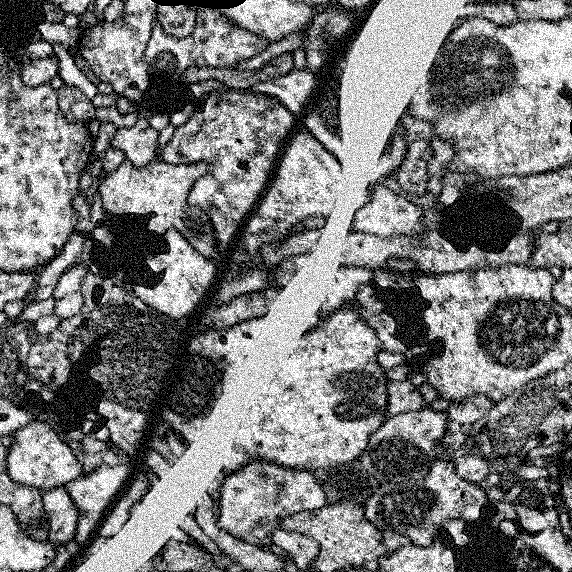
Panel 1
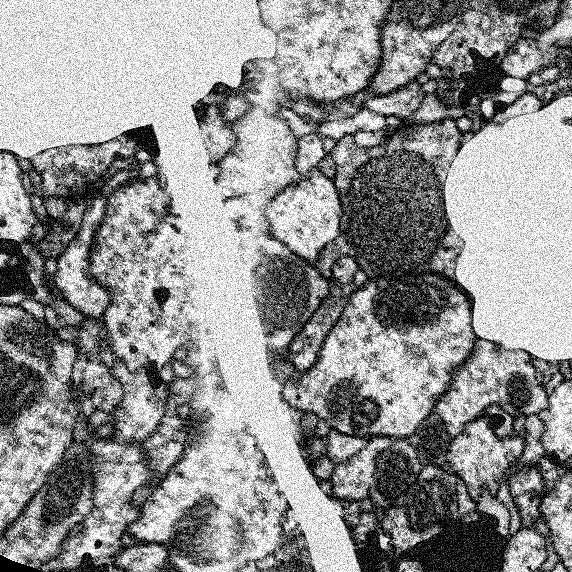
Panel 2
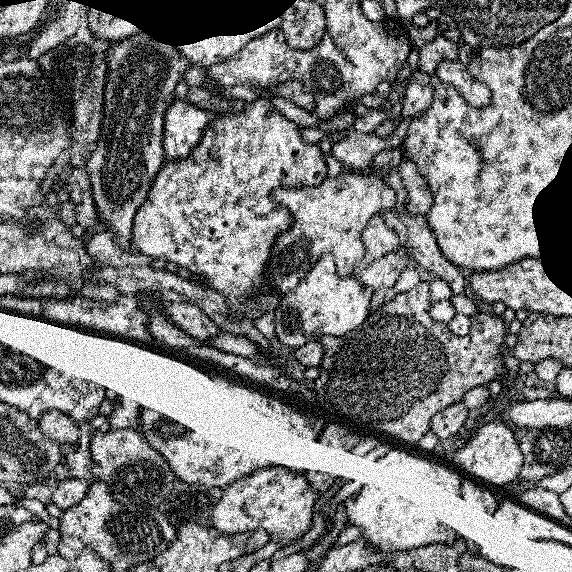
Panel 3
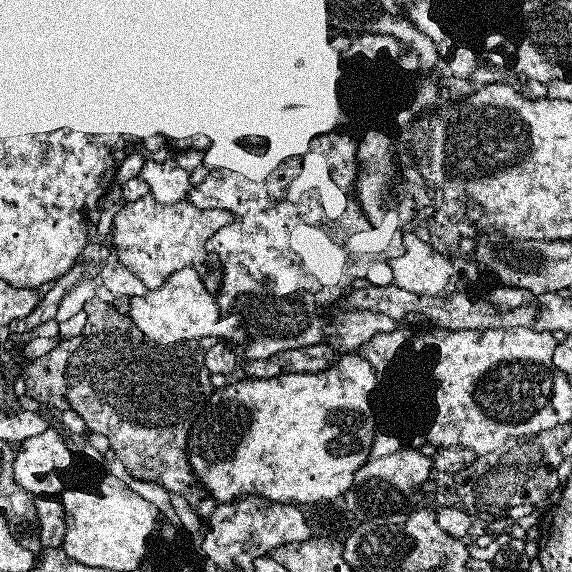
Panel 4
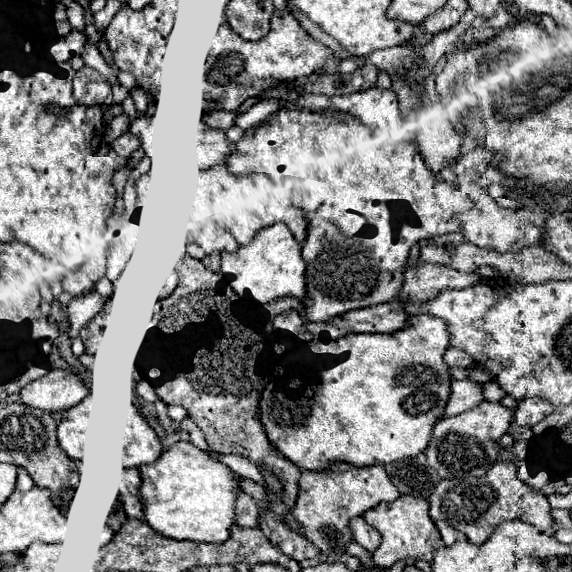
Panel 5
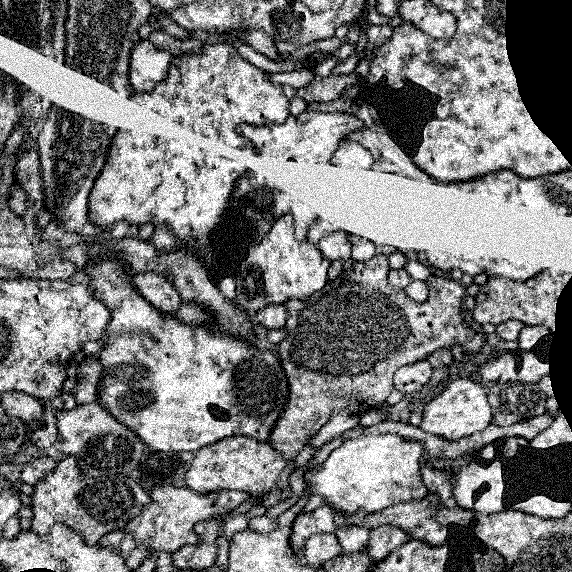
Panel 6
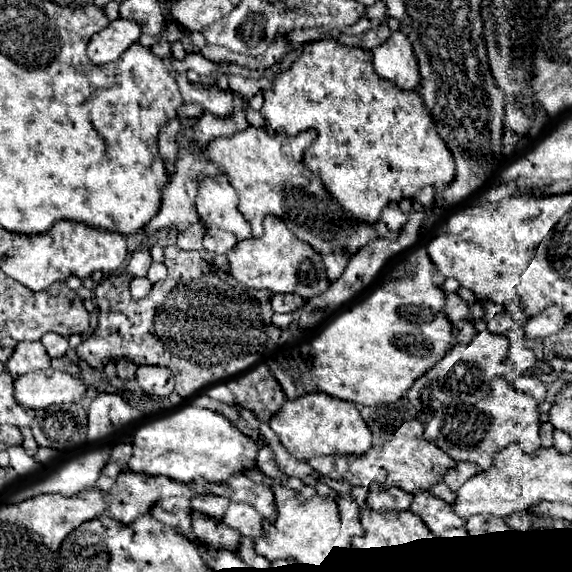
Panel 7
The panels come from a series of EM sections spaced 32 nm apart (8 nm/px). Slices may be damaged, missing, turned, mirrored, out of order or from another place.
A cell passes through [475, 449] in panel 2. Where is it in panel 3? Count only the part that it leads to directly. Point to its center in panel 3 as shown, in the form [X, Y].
[190, 565]

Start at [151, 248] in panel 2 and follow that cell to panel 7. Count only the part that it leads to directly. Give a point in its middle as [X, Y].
[373, 144]

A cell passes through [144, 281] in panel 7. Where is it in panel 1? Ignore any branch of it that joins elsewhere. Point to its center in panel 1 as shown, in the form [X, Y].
[48, 325]

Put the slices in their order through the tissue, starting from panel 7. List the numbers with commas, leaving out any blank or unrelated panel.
7, 6, 3, 1, 4, 5, 2

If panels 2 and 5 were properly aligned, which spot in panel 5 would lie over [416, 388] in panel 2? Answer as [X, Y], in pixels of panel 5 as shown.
[369, 440]

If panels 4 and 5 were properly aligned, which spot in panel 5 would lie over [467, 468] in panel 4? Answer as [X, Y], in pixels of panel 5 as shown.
[548, 419]

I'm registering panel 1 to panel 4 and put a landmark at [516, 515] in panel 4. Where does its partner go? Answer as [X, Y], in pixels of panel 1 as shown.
[535, 455]

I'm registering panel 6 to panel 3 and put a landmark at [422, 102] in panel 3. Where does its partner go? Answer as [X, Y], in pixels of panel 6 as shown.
[383, 40]

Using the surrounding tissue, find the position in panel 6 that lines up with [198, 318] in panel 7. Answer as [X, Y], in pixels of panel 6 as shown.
[361, 326]

